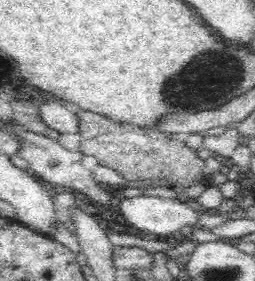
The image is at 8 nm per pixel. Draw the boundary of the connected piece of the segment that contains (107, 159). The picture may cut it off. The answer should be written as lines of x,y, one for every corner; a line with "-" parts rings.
77,110
79,117
79,133
81,135
80,150
86,155
96,157
98,163
114,170
122,181
160,181
170,187
190,187
210,178
204,175
206,160
198,153
201,149
193,149
186,141
174,139
170,133
158,131
154,127
144,127
128,121
116,120
102,115
100,112

